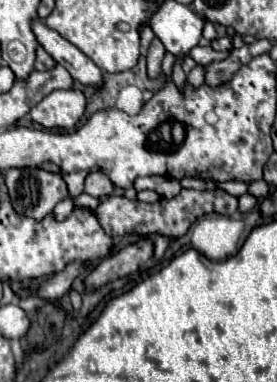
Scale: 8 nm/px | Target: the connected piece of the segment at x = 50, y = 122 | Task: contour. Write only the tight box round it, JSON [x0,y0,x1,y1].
[32,89,86,129]

